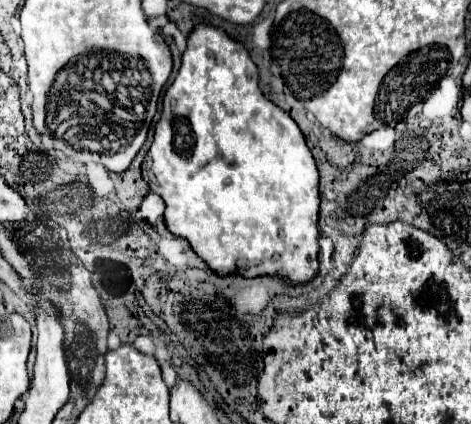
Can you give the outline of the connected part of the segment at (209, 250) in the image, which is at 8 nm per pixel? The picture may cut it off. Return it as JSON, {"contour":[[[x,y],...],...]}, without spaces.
{"contour":[[[197,24],[191,30],[179,74],[163,96],[161,118],[141,170],[151,190],[167,204],[169,232],[187,238],[213,272],[239,272],[249,278],[271,274],[291,284],[305,284],[317,274],[319,172],[315,160],[295,120],[259,90],[259,68],[245,44],[229,38],[225,30],[209,24]]]}

